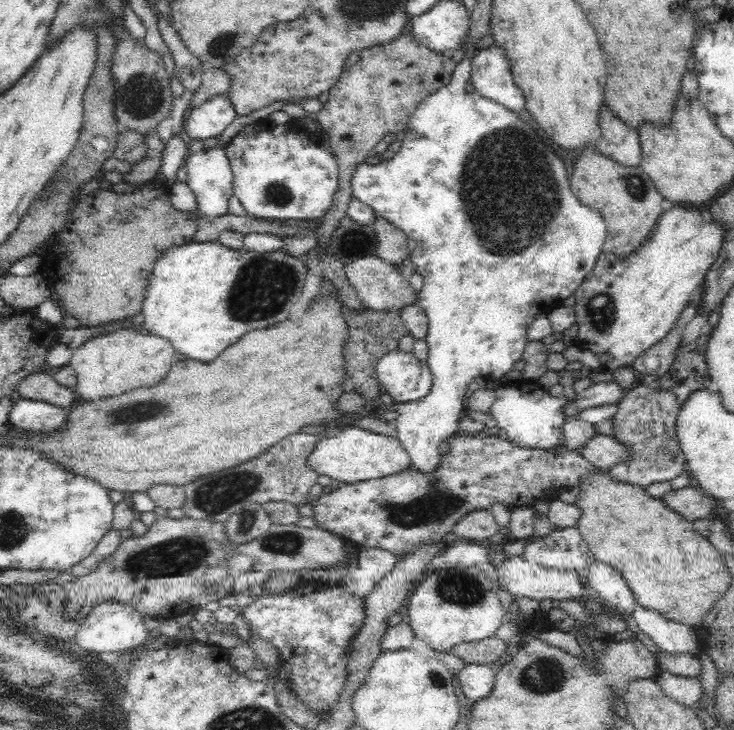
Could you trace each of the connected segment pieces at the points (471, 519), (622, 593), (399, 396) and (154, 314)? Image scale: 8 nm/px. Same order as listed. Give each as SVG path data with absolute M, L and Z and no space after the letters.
M489 510L474 511L464 516L453 530L451 539L470 540L480 544L499 532L499 524Z
M595 559L584 573L589 585L606 601L606 608L633 614L635 601L631 589L618 570Z
M389 352L378 361L376 372L379 383L396 403L418 400L432 388L428 365L418 361L412 353Z
M217 240L192 241L171 248L164 252L163 258L158 260L155 266L140 312L142 330L170 340L177 352L200 362L214 360L246 332L286 320L302 294L304 280L309 271L305 261L290 255L282 248L272 252L254 252L244 247L228 248Z

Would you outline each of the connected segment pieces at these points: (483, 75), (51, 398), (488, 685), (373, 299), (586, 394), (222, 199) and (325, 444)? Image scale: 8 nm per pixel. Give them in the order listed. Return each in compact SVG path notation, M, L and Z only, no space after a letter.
M496 43L477 52L471 67L471 84L477 95L502 104L511 112L519 114L524 108L525 97L513 82L505 51Z
M50 372L28 375L19 382L17 390L23 399L44 401L66 409L78 401L74 389L58 384Z
M468 663L456 676L460 697L463 701L482 702L493 692L496 676L492 666Z
M364 255L350 262L342 262L342 266L344 266L344 275L355 288L358 298L371 311L398 311L404 304L418 299L418 294L410 287L407 276L400 274L395 265L382 260L379 256Z
M616 381L592 384L587 389L577 394L574 400L566 400L566 404L562 406L564 421L572 417L578 418L583 410L594 408L594 406L617 404L625 393L626 390L622 391L622 388Z
M216 144L214 148L208 150L200 150L193 154L189 154L185 160L187 168L187 186L192 189L198 201L199 212L206 218L216 218L224 214L228 214L228 203L234 195L233 172L229 158L227 157L227 144Z
M349 425L328 435L314 444L314 450L306 458L306 465L316 471L318 476L326 475L331 480L341 480L344 484L354 484L372 478L390 476L408 468L409 454L400 444L397 436L374 433L360 427Z

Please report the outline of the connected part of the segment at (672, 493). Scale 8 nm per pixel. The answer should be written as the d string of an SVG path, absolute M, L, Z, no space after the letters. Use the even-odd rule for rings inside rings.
M694 483L682 489L670 489L664 496L661 496L660 501L691 523L708 517L718 503Z

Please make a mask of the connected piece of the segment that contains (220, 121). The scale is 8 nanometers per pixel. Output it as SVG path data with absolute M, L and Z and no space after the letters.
M229 92L218 94L189 109L183 135L187 141L212 138L224 132L237 116L239 115L232 106Z

